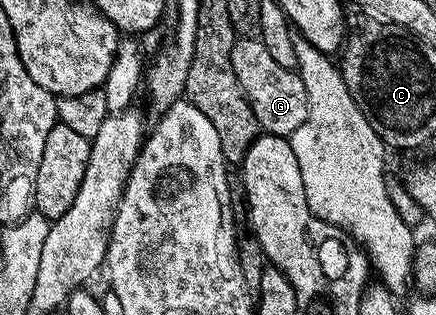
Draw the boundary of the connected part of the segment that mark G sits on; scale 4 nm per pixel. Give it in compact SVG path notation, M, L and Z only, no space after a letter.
M256 37L237 39L231 48L230 57L239 87L245 93L251 111L265 133L274 133L277 137L288 139L299 127L303 127L309 114L307 87L303 87L303 79L296 68L288 69L275 63L267 47Z

